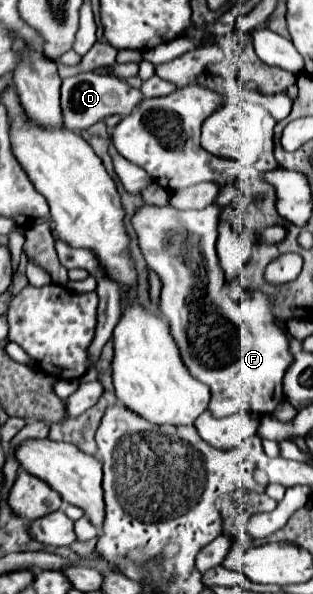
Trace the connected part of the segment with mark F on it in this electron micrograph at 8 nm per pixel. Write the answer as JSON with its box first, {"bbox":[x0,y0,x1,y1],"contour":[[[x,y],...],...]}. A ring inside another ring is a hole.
{"bbox":[133,206,293,416],"contour":[[[143,206],[133,216],[133,228],[139,236],[139,248],[147,260],[147,266],[161,280],[159,310],[169,320],[173,338],[181,350],[181,358],[189,372],[211,388],[209,412],[213,416],[231,416],[235,412],[259,412],[271,414],[279,402],[283,402],[283,376],[293,364],[289,352],[287,330],[277,324],[273,314],[273,298],[265,292],[249,290],[241,302],[231,300],[229,282],[221,272],[215,242],[217,242],[217,210],[221,206],[209,206],[203,210],[177,210],[173,206]]]}

